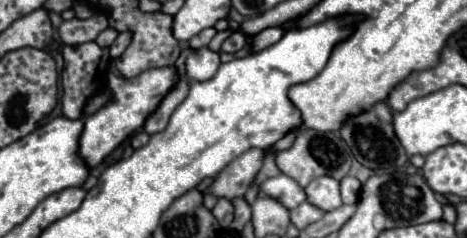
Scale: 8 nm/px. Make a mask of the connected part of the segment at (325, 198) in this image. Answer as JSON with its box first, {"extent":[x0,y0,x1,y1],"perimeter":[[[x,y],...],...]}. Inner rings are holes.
{"extent":[307,177,343,211],"perimeter":[[[317,177],[307,187],[307,201],[323,211],[331,211],[343,205],[339,195],[339,181],[333,177]]]}

